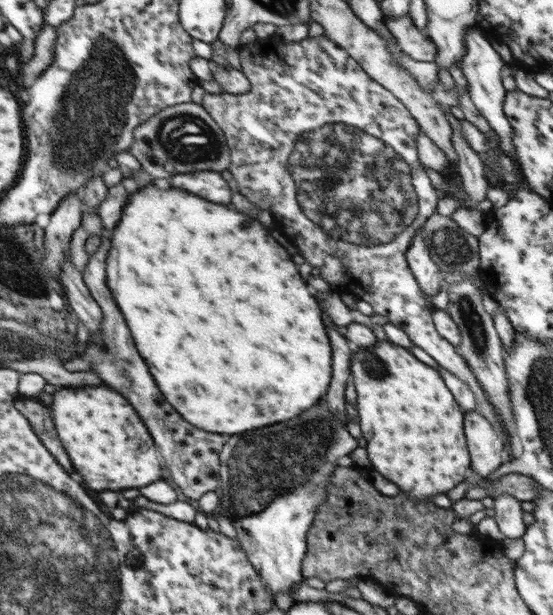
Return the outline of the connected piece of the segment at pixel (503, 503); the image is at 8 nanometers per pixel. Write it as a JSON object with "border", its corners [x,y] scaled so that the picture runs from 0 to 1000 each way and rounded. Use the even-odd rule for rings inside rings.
{"border":[[[904,805],[893,818],[893,829],[893,842],[911,873],[942,876],[953,860],[946,847],[948,829],[942,828],[942,815],[926,805]]]}

